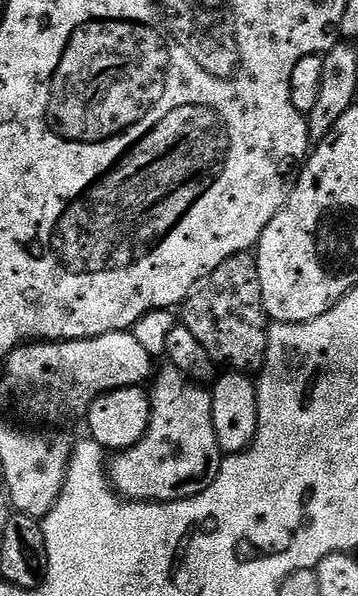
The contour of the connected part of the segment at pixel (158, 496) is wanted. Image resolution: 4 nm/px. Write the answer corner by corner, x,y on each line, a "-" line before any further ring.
172,367
157,373
152,383
153,389
148,390
151,415
147,435
108,462
109,483
130,501
182,501
207,491
223,463
211,415
213,395

